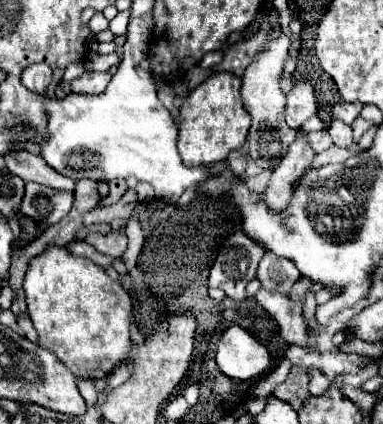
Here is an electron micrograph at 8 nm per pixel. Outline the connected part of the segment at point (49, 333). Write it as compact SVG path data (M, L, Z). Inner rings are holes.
M52 249L38 255L28 267L24 279L28 313L38 333L38 345L52 351L76 377L80 379L104 379L116 367L126 363L130 355L130 315L132 297L122 289L118 281L112 281L102 267L84 257L74 257L68 249Z

